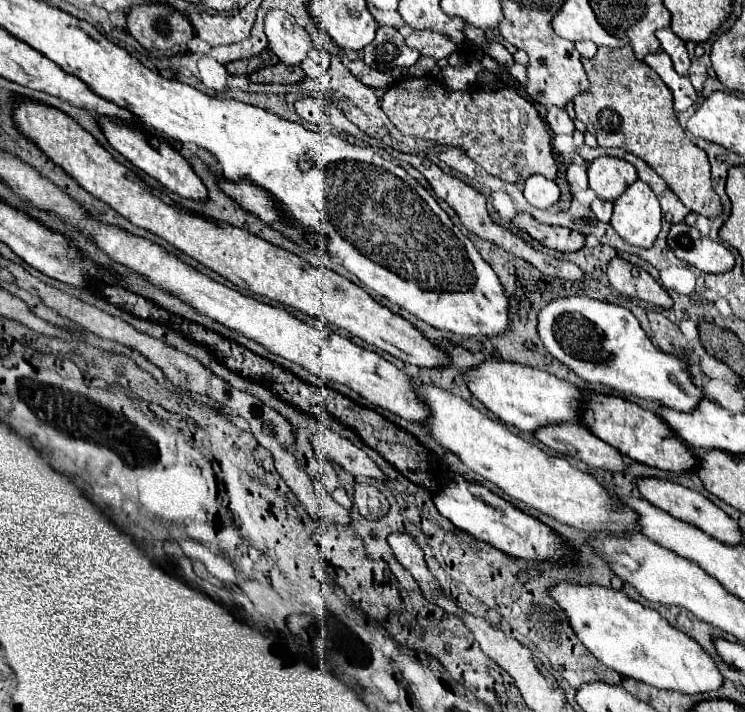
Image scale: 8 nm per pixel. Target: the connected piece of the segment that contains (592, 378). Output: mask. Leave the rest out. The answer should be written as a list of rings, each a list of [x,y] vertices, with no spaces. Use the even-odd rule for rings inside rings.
[[[588,296],[558,298],[540,310],[538,332],[546,350],[586,382],[656,400],[660,406],[678,412],[692,412],[704,398],[688,372],[690,362],[656,348],[640,328],[638,318],[622,306]]]

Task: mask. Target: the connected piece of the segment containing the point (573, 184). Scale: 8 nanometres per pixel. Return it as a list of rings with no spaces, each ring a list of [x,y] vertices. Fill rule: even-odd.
[[[572,162],[568,166],[568,184],[572,188],[572,194],[578,190],[588,188],[588,178],[586,178],[586,164],[584,162]]]

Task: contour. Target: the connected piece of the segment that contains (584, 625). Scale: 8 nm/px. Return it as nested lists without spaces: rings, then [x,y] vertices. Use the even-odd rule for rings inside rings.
[[[560,582],[550,594],[560,608],[566,610],[582,644],[612,670],[644,684],[682,694],[710,692],[724,684],[724,676],[716,668],[712,656],[704,652],[696,640],[670,626],[656,610],[630,600],[624,592],[602,586],[574,586]]]

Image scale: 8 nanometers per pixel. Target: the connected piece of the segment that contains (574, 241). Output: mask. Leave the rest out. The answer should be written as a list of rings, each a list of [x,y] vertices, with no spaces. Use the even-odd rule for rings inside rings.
[[[526,212],[516,214],[512,222],[514,222],[514,226],[528,232],[534,240],[538,240],[540,244],[544,244],[552,250],[574,252],[574,250],[584,246],[584,236],[578,230],[570,230],[564,226],[546,226]]]

